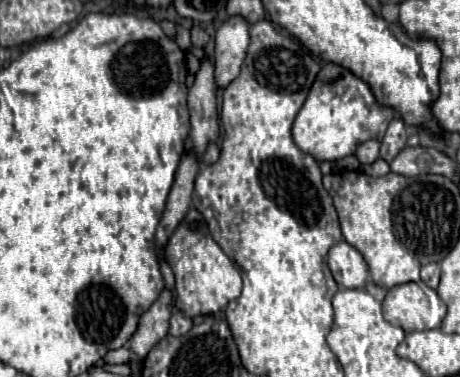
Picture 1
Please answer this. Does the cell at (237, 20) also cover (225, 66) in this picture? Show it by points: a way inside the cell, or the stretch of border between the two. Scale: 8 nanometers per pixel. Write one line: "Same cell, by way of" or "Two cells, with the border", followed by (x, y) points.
Same cell, by way of (235, 37)

